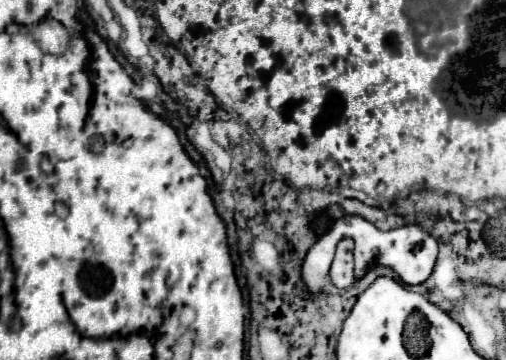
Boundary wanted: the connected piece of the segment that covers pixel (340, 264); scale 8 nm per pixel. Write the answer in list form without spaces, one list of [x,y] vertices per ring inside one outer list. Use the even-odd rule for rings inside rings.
[[[349,238],[341,239],[337,245],[329,277],[339,289],[347,289],[355,283],[353,250],[354,243]]]

